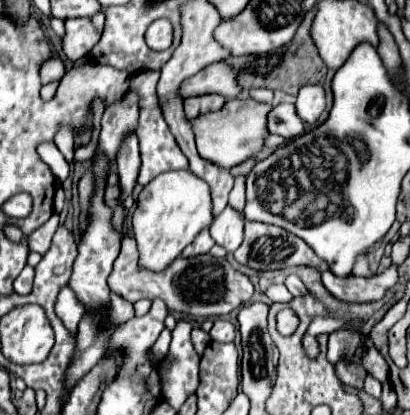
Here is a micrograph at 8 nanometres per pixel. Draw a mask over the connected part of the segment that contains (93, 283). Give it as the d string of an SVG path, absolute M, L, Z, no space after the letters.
M104 157L98 159L94 171L98 177L98 189L96 189L96 197L92 199L92 211L90 211L90 229L84 235L84 239L78 245L78 257L74 261L74 273L68 281L68 285L72 287L72 291L76 291L78 299L84 303L84 307L88 309L90 305L94 307L104 307L104 303L108 303L108 295L110 295L110 287L108 287L108 275L112 273L112 265L120 253L120 239L118 235L112 231L110 225L110 217L112 217L112 209L104 205L102 195L104 195L104 169L106 169L108 161Z

